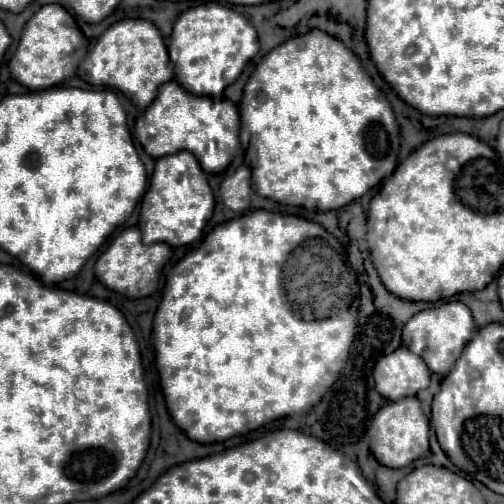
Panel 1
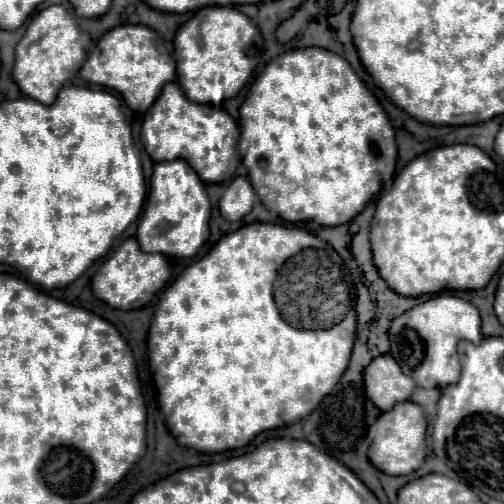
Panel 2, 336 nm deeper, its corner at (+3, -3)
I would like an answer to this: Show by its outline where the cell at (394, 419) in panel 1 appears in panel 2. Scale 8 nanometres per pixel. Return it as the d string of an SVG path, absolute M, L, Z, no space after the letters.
M408 400L404 404L396 404L396 408L392 408L390 412L384 412L376 420L376 430L386 432L386 436L378 436L368 448L368 458L378 470L390 476L404 476L422 466L426 458L426 414L416 402Z

